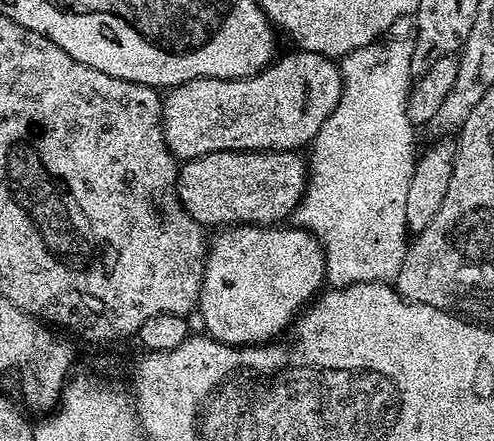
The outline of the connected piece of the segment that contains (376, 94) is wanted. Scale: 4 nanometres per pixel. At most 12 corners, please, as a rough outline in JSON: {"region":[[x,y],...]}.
{"region":[[413,40],[341,57],[292,221],[331,286],[397,282]]}

